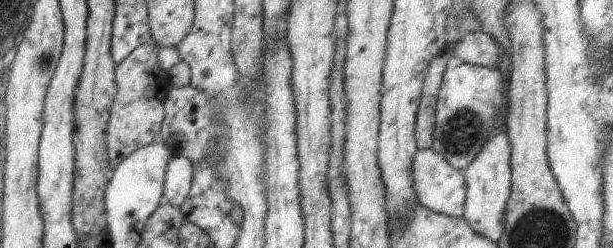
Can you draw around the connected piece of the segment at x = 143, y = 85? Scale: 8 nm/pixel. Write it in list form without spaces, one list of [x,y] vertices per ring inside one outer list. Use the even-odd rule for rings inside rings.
[[[152,43],[138,47],[121,64],[118,64],[116,75],[119,94],[111,109],[110,129],[107,133],[112,170],[141,147],[165,141],[163,122],[167,119],[167,110],[164,91],[166,91],[166,80],[170,79],[161,66],[159,53]]]

